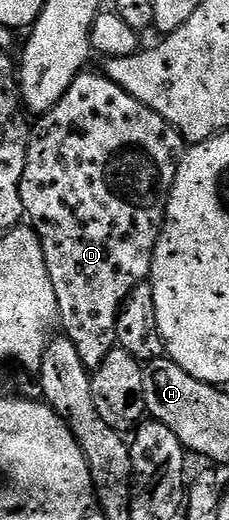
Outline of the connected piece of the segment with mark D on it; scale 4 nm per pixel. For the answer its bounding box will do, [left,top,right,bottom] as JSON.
[19,71,185,371]

